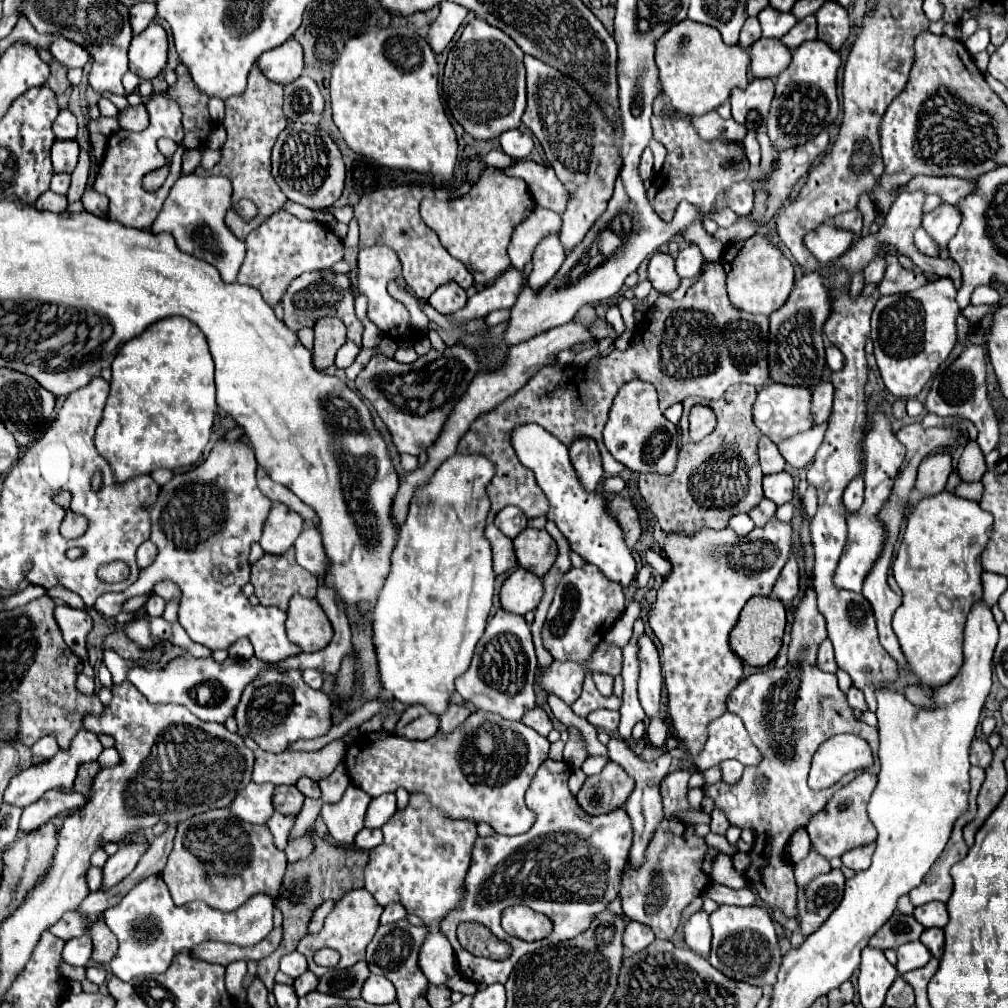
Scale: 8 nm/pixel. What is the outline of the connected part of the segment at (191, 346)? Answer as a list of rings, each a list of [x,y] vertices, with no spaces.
[[[166,317],[148,327],[140,337],[128,341],[112,361],[110,395],[104,417],[96,429],[96,449],[110,461],[116,481],[152,473],[156,467],[176,469],[192,465],[200,459],[210,439],[214,413],[214,361],[210,357],[206,337],[188,319]]]

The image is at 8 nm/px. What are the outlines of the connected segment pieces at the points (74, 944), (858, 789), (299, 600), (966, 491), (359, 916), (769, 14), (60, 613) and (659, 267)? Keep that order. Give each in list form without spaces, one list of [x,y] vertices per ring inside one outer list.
[[[82,935],[66,941],[66,947],[64,947],[64,951],[62,951],[62,957],[64,957],[64,961],[66,961],[68,965],[86,967],[90,960],[90,953],[92,953],[92,939]]]
[[[864,771],[854,781],[850,781],[844,789],[840,789],[828,801],[828,809],[824,809],[816,817],[812,817],[812,821],[808,823],[806,831],[812,839],[812,849],[816,849],[818,853],[838,853],[838,851],[846,853],[854,847],[872,843],[876,839],[876,827],[872,825],[872,821],[866,813],[866,805],[870,801],[874,787],[876,787],[876,777],[872,773]]]
[[[294,595],[288,607],[286,621],[288,639],[300,647],[300,651],[312,653],[324,649],[332,639],[332,625],[316,599]]]
[[[982,481],[980,483],[962,483],[956,489],[956,495],[962,495],[962,497],[972,499],[972,501],[980,501],[982,493],[984,493],[984,483]]]
[[[356,889],[352,893],[346,893],[340,901],[336,901],[336,907],[332,909],[332,913],[326,917],[324,927],[318,933],[308,933],[300,943],[298,943],[298,951],[308,959],[308,969],[316,975],[322,977],[324,973],[328,973],[328,967],[318,967],[312,961],[312,955],[316,949],[322,947],[330,947],[336,949],[340,953],[340,969],[352,967],[356,961],[366,957],[366,947],[372,941],[372,937],[378,931],[378,919],[380,919],[382,907],[376,903],[376,899],[366,891],[366,889]]]
[[[770,5],[760,11],[758,21],[762,25],[762,37],[776,37],[776,39],[786,35],[796,25],[796,17],[792,17],[792,13],[776,11]]]
[[[60,605],[54,609],[54,617],[62,629],[64,641],[70,643],[72,651],[76,651],[80,657],[84,657],[86,635],[92,629],[92,617],[88,615],[88,611],[86,609],[74,609],[68,605]]]
[[[654,253],[648,263],[648,279],[660,293],[670,293],[680,285],[680,277],[674,271],[674,257],[670,253]]]

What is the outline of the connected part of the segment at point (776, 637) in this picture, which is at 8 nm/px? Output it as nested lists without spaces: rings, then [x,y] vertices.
[[[756,595],[752,597],[746,607],[740,613],[740,621],[736,625],[736,631],[732,631],[732,651],[742,657],[742,661],[764,667],[768,665],[782,647],[782,637],[786,629],[786,609],[784,603],[780,603],[774,597]]]

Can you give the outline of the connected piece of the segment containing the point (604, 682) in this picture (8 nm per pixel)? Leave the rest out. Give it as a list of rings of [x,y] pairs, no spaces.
[[[594,673],[594,683],[596,683],[596,687],[598,687],[598,691],[602,693],[602,695],[612,695],[612,683],[614,683],[614,679],[612,679],[612,675],[602,675],[602,673]]]

